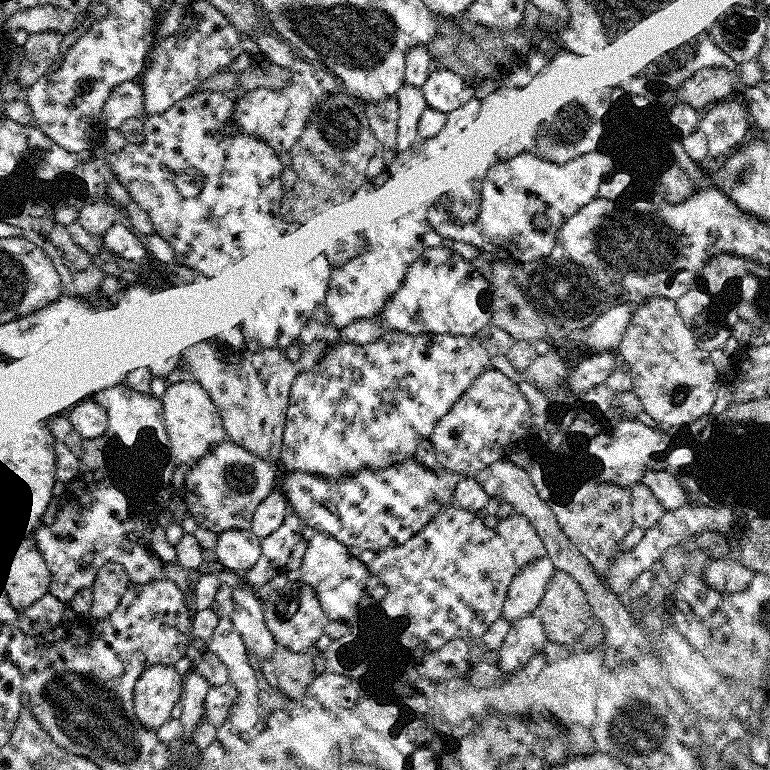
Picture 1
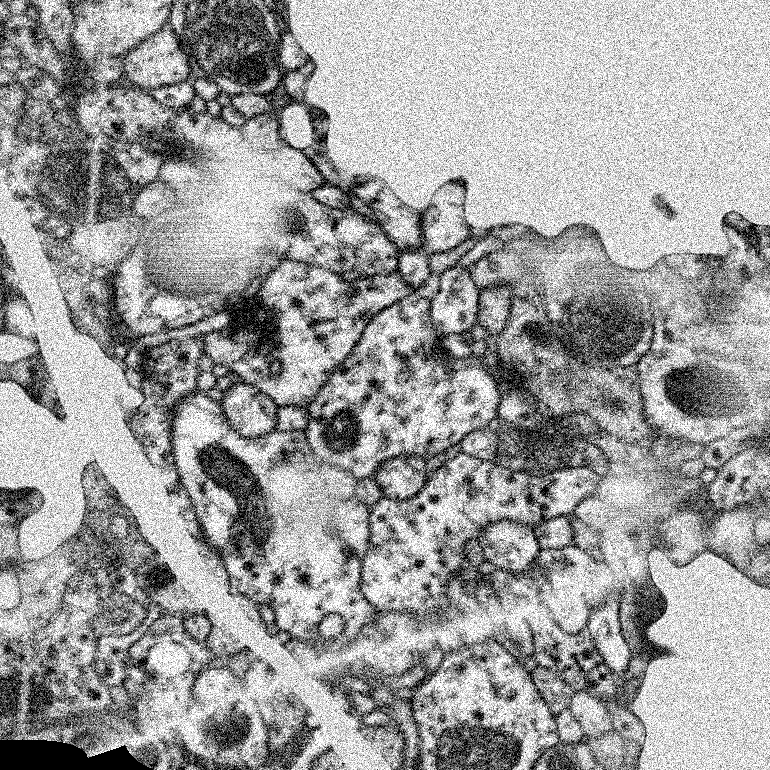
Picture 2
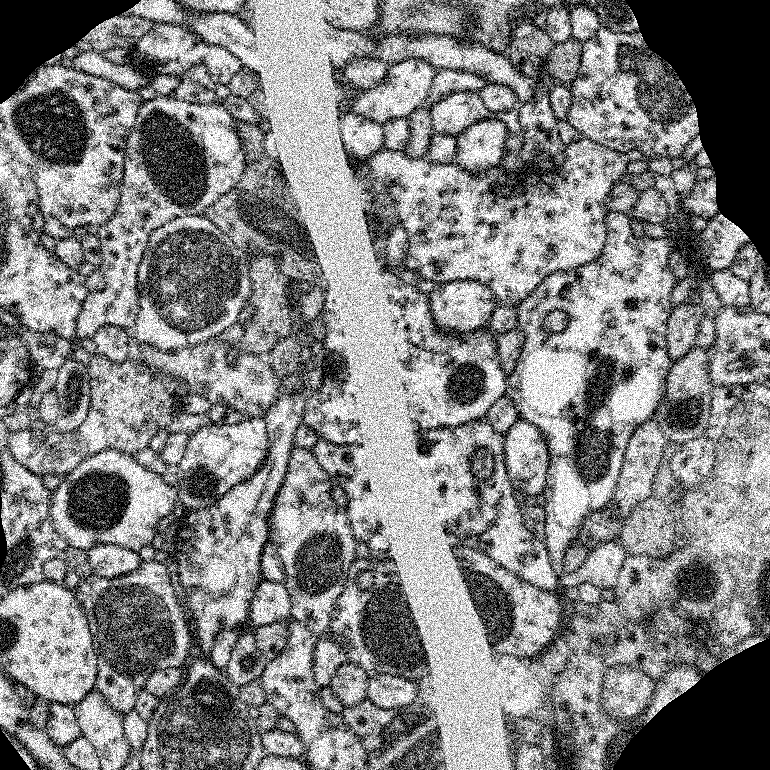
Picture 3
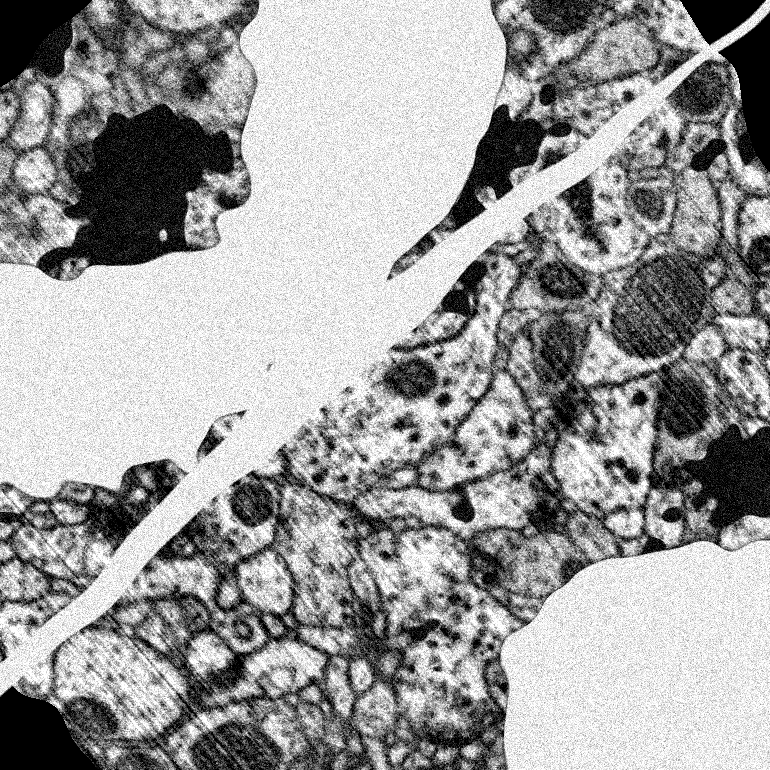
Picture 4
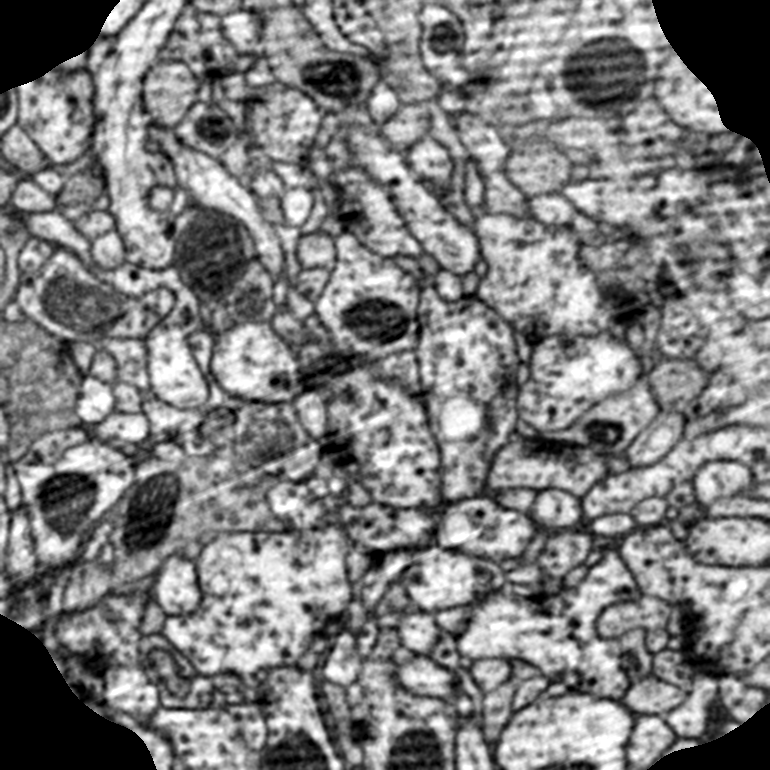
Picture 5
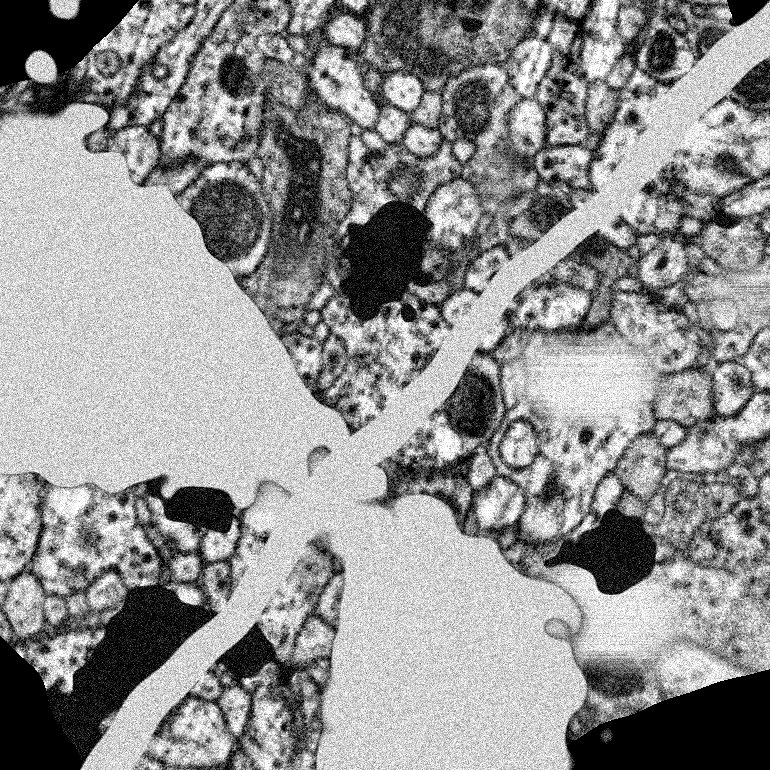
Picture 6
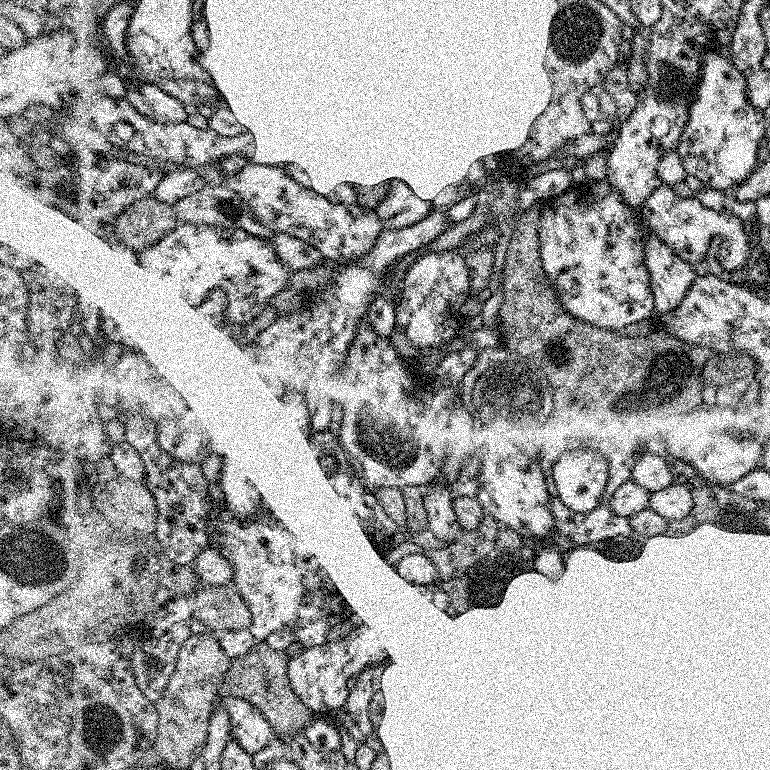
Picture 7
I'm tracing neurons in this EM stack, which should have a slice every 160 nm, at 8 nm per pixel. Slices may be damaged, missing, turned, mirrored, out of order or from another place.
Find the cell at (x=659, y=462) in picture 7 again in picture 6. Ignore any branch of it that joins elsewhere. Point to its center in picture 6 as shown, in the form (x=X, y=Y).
(x=392, y=123)

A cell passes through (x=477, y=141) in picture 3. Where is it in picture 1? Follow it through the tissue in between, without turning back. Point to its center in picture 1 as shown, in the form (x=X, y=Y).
(x=445, y=291)

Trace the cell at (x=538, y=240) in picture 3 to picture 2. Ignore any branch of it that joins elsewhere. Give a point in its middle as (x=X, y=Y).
(x=417, y=544)

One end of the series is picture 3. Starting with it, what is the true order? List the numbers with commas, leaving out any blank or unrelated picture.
3, 2, 6, 7, 5, 1, 4

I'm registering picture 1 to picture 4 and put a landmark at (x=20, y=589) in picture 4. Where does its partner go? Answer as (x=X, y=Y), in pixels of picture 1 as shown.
(x=17, y=569)

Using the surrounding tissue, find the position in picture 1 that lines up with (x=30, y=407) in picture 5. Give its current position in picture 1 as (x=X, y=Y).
(x=461, y=29)

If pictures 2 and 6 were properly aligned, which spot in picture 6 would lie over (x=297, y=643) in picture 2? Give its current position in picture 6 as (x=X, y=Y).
(x=656, y=348)

